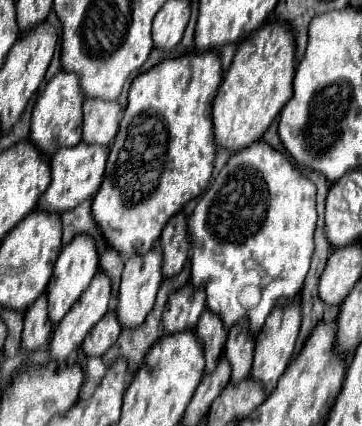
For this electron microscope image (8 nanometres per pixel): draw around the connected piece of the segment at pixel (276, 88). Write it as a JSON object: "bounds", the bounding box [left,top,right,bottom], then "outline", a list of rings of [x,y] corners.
{"bounds":[212,21,296,151],"outline":[[[282,21],[264,23],[258,31],[254,31],[254,35],[250,35],[250,39],[238,45],[212,105],[214,139],[220,147],[238,151],[262,139],[274,117],[292,97],[292,79],[296,71],[294,53],[294,35]]]}

